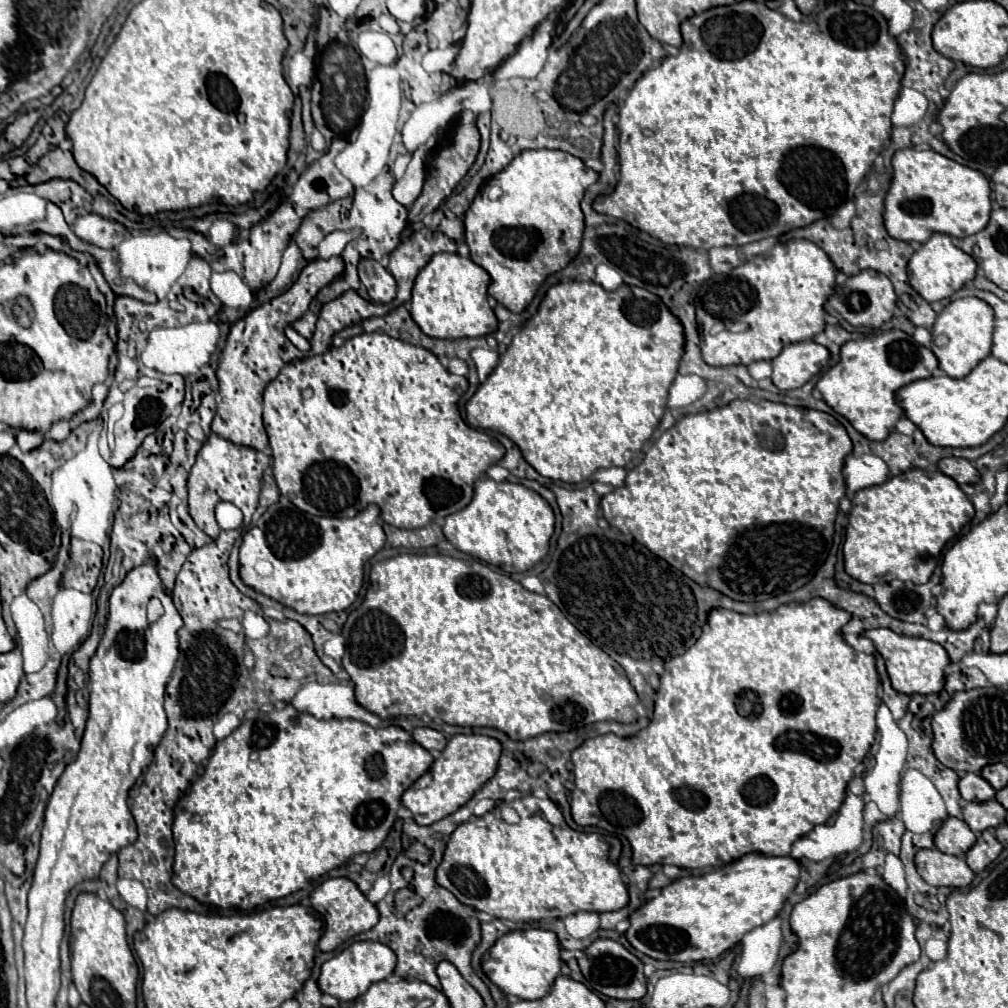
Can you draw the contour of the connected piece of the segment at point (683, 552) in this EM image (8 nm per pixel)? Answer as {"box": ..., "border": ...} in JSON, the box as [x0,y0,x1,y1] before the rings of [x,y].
{"box":[600,400,852,602],"border":[[[734,400],[722,408],[680,418],[678,424],[674,424],[654,442],[654,446],[646,452],[644,460],[628,472],[624,486],[606,494],[600,506],[608,524],[616,526],[624,534],[632,534],[636,542],[642,542],[650,552],[664,558],[670,566],[682,570],[688,578],[692,578],[700,586],[710,586],[730,596],[732,600],[760,602],[760,600],[768,600],[772,596],[802,588],[814,578],[816,570],[826,560],[832,546],[832,538],[834,538],[834,520],[838,514],[838,504],[846,496],[846,482],[842,476],[842,466],[844,466],[844,458],[850,452],[852,452],[852,440],[846,428],[832,414],[810,410],[810,408],[778,404],[770,400],[758,400],[758,402]]]}

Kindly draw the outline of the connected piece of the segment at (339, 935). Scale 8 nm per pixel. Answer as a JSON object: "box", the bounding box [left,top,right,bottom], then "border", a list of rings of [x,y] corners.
{"box":[310,878,378,952],"border":[[[330,878],[330,880],[322,882],[312,892],[310,904],[312,904],[312,908],[316,912],[320,912],[324,916],[324,922],[326,922],[324,936],[318,942],[318,948],[322,952],[328,952],[328,950],[338,948],[348,938],[374,928],[376,922],[378,922],[378,910],[376,910],[376,906],[360,892],[360,888],[356,886],[356,882],[352,882],[350,878]]]}

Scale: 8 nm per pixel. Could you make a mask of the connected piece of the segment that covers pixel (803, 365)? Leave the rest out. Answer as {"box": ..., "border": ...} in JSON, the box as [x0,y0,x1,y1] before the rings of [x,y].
{"box":[772,340,830,390],"border":[[[814,340],[790,344],[780,352],[780,356],[772,360],[774,366],[772,382],[780,390],[800,388],[824,366],[828,366],[828,362],[830,362],[828,348]]]}

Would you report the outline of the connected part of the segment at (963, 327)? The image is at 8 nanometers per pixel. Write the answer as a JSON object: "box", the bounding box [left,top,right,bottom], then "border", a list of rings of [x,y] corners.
{"box":[932,298,994,378],"border":[[[958,298],[940,312],[940,316],[936,318],[936,324],[932,328],[932,336],[938,336],[938,334],[948,336],[948,346],[932,346],[932,352],[936,354],[940,368],[948,376],[964,378],[968,372],[972,372],[976,368],[978,362],[982,362],[986,356],[990,356],[992,332],[994,332],[992,306],[980,298]]]}

